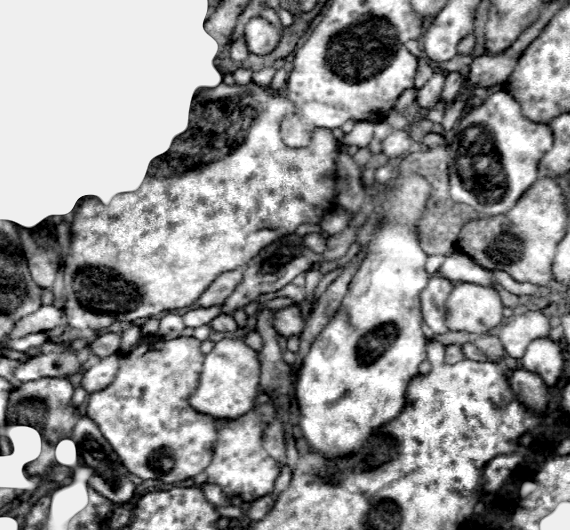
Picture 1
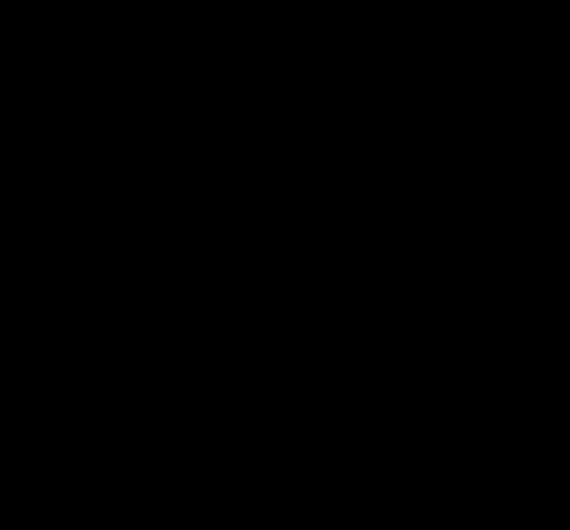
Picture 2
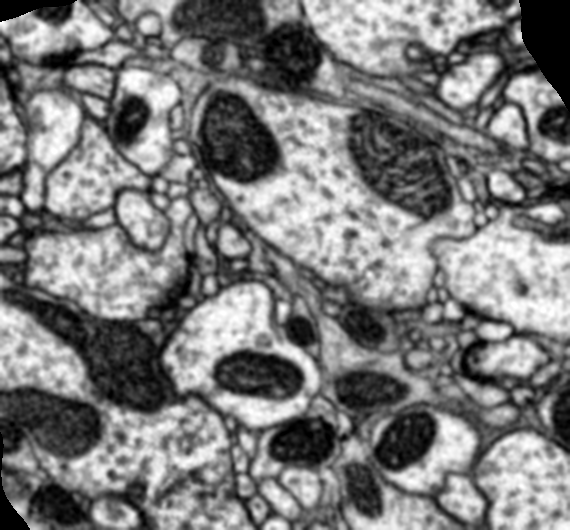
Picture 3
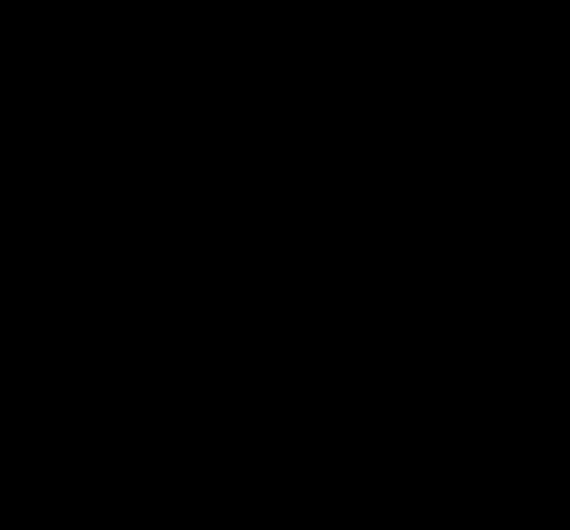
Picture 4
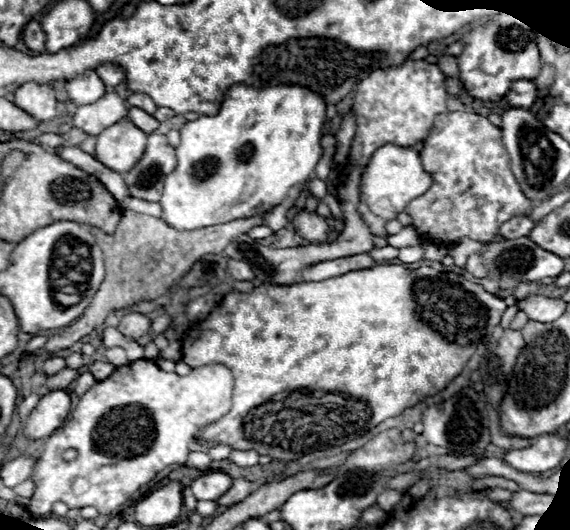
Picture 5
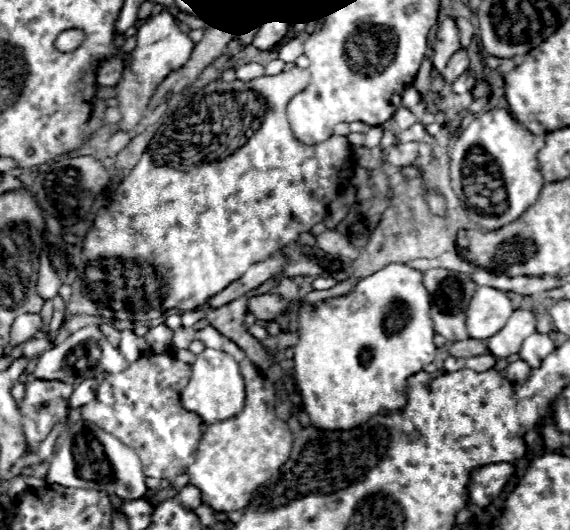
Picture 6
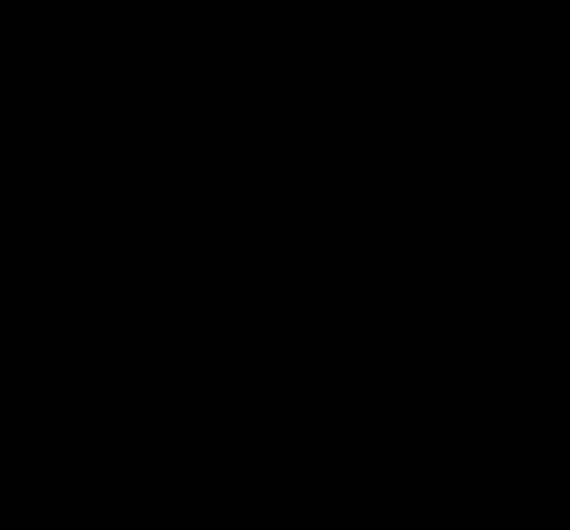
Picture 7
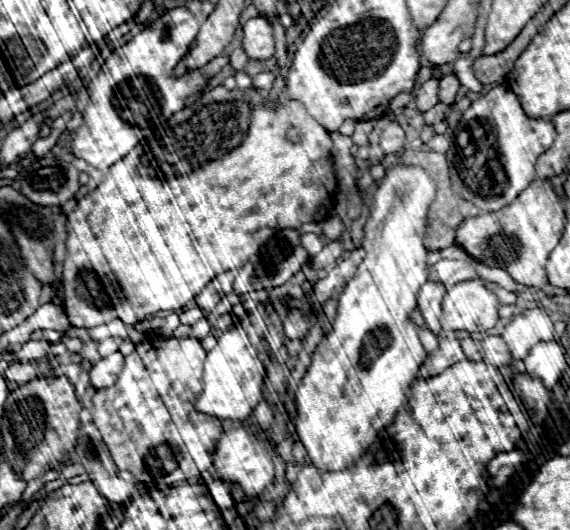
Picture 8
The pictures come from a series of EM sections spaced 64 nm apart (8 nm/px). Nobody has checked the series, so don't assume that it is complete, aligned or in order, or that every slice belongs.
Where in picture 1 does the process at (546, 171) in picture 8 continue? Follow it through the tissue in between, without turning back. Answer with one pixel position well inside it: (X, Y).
(569, 130)

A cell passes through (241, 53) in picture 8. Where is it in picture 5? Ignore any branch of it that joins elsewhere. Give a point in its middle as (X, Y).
(240, 488)

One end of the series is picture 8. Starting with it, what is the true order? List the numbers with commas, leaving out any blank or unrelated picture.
8, 1, 5, 6, 3

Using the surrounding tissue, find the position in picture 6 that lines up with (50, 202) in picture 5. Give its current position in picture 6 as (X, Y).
(526, 232)

